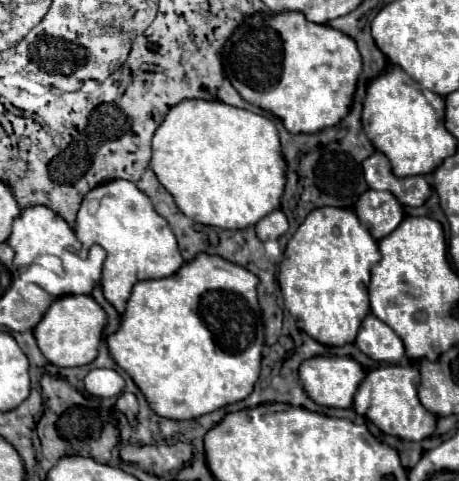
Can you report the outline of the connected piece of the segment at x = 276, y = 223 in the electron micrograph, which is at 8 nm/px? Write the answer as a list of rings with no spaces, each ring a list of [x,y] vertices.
[[[281,209],[269,213],[267,217],[263,217],[263,219],[255,225],[255,231],[257,231],[257,237],[259,237],[261,241],[279,239],[279,237],[287,231],[287,217],[285,217],[285,213],[281,213]]]

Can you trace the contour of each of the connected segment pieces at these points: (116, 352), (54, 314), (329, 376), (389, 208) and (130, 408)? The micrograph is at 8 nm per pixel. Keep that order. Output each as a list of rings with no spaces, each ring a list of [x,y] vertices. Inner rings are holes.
[[[199,253],[175,275],[165,279],[139,281],[127,301],[117,333],[107,337],[115,363],[131,375],[151,409],[167,419],[195,419],[225,405],[245,399],[261,373],[263,321],[257,303],[259,279],[247,269],[217,255]]]
[[[65,295],[51,303],[39,325],[33,329],[33,335],[49,363],[57,367],[81,367],[97,357],[105,323],[107,315],[91,295]]]
[[[313,357],[307,359],[299,367],[299,377],[305,387],[305,393],[323,407],[337,407],[337,409],[349,409],[353,403],[353,395],[359,387],[359,383],[365,377],[363,367],[351,359],[351,357]]]
[[[367,189],[355,205],[355,213],[361,225],[375,237],[387,237],[403,219],[403,207],[399,201],[385,191]]]
[[[121,393],[117,401],[117,409],[129,417],[129,421],[135,421],[137,415],[137,399],[133,393]]]

